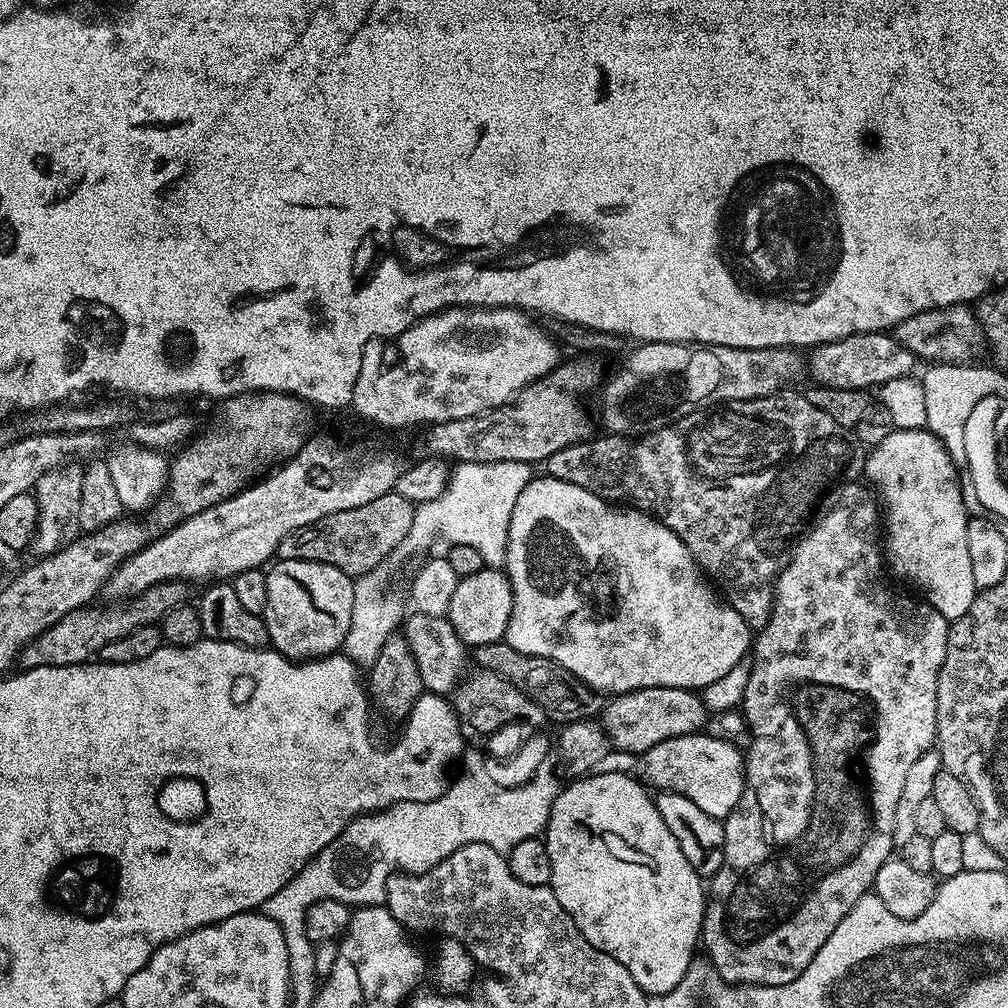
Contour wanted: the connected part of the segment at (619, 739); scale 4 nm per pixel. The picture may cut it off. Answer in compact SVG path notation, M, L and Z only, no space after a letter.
M654 686L639 688L633 692L622 692L611 697L603 705L602 727L608 736L608 743L620 752L643 754L650 746L666 742L670 738L697 735L709 723L710 713L704 705L703 695L691 688Z

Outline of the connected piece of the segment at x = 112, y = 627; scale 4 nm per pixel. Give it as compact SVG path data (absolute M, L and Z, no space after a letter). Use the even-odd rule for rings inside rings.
M169 582L163 586L149 588L140 596L129 599L123 606L108 606L99 612L96 606L75 608L66 618L54 622L38 638L34 638L20 651L18 664L21 669L38 666L70 666L86 664L99 657L102 646L114 638L122 638L144 624L156 624L172 608L183 605L185 585L180 582Z

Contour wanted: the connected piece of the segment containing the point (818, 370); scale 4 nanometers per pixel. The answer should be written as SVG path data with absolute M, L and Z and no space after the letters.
M867 332L866 334L854 334L850 338L842 338L838 342L826 342L811 349L806 356L806 372L813 376L817 385L826 388L837 388L838 390L865 390L879 389L881 384L890 382L894 378L912 376L915 373L918 357L906 346L902 346L896 340L895 335L888 332Z

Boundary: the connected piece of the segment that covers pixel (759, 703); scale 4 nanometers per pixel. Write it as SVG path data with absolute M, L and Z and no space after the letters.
M863 483L843 484L831 493L832 501L830 496L824 517L817 524L815 521L792 549L788 564L776 579L776 596L772 600L770 618L766 626L755 633L750 649L752 669L750 682L746 682L742 713L752 732L752 744L746 749L744 758L744 793L736 809L723 821L724 857L722 866L710 877L706 888L702 933L703 951L704 948L708 951L717 974L721 976L719 979L730 985L782 986L786 982L794 982L794 978L810 966L822 942L834 934L838 922L852 912L853 906L869 895L878 870L893 855L894 814L898 810L898 798L902 798L906 774L914 767L914 762L918 762L922 754L933 751L936 744L938 674L946 658L950 622L923 599L911 600L888 588L887 582L880 577L882 548L876 545L877 497Z

